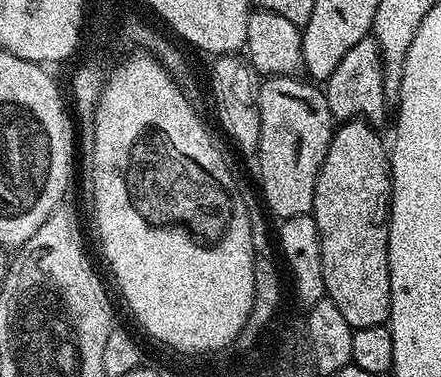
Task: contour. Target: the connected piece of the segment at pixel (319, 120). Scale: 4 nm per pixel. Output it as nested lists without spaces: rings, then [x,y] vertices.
[[[300,76],[270,77],[261,81],[259,91],[261,138],[255,154],[256,160],[261,160],[259,193],[268,212],[277,219],[298,217],[312,210],[317,176],[335,132],[324,92],[312,80],[301,80]]]

